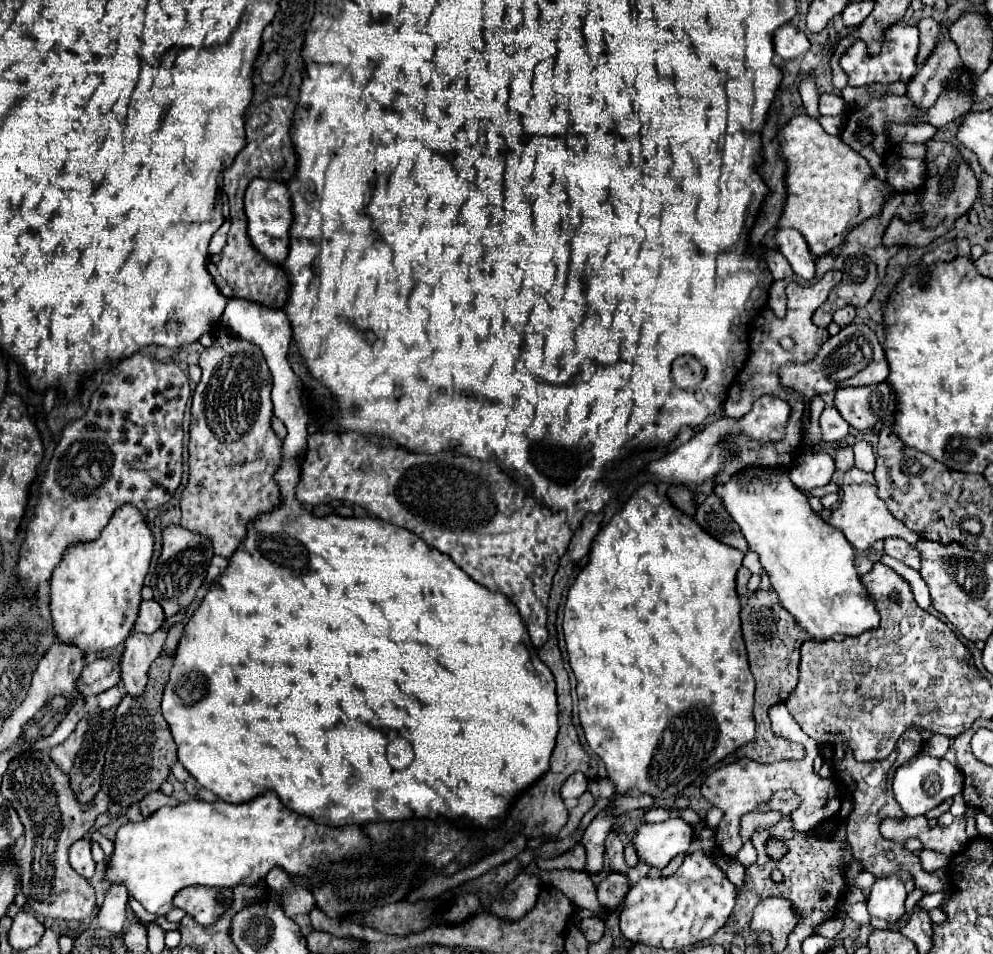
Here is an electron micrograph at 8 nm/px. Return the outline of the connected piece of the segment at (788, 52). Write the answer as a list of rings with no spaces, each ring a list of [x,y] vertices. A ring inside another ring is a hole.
[[[784,24],[774,34],[774,50],[784,60],[794,60],[810,50],[810,42],[794,24]]]

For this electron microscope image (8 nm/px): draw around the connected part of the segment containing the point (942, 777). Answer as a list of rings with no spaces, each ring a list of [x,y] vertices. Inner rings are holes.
[[[928,754],[914,756],[906,764],[902,764],[894,774],[894,796],[904,810],[906,816],[920,816],[928,810],[942,804],[946,798],[952,798],[962,792],[962,772],[958,772],[956,766],[952,766],[944,758],[932,758]]]

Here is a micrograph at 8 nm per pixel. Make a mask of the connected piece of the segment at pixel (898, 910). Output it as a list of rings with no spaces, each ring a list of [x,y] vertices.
[[[898,876],[878,878],[868,896],[868,912],[872,918],[894,922],[902,916],[906,902],[904,882]]]

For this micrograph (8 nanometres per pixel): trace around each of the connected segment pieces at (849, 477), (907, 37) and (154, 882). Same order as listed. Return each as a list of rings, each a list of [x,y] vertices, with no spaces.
[[[850,468],[844,474],[842,490],[844,490],[844,496],[840,500],[840,506],[836,510],[832,510],[832,518],[828,522],[836,528],[842,528],[842,532],[846,534],[848,542],[854,548],[864,550],[864,548],[870,548],[876,540],[884,540],[890,536],[904,538],[906,542],[916,544],[918,534],[910,532],[910,528],[906,528],[898,518],[894,518],[894,514],[886,508],[884,500],[878,496],[878,486],[874,484],[874,474],[864,472],[860,468]]]
[[[894,24],[884,32],[884,42],[882,42],[882,52],[878,56],[870,56],[866,52],[864,42],[854,42],[846,52],[844,52],[844,66],[846,66],[846,76],[850,86],[864,86],[872,82],[910,82],[912,76],[916,74],[916,56],[920,48],[920,38],[918,38],[918,28],[908,26],[908,24]]]
[[[266,792],[246,804],[228,804],[222,800],[190,800],[174,808],[160,808],[140,822],[122,824],[104,870],[104,880],[108,884],[124,884],[134,900],[138,900],[148,912],[156,914],[160,906],[170,904],[176,892],[186,886],[200,884],[234,888],[236,884],[256,884],[258,880],[266,878],[268,870],[274,866],[280,866],[294,876],[310,876],[312,880],[318,880],[318,868],[326,868],[330,860],[356,858],[358,852],[368,850],[368,846],[370,842],[362,834],[360,826],[330,828],[316,824],[314,820],[308,820],[306,816],[300,816],[298,812],[286,808],[274,792]]]

